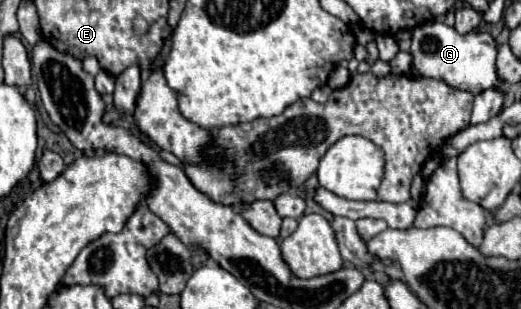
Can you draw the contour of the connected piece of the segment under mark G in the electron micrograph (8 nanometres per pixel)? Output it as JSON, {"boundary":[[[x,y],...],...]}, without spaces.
{"boundary":[[[429,21],[413,29],[411,57],[413,57],[413,67],[423,77],[441,79],[455,89],[471,91],[477,95],[489,87],[501,85],[497,77],[497,69],[495,69],[497,47],[495,47],[495,39],[489,33],[471,31],[467,35],[461,35],[453,27],[441,21]]]}

